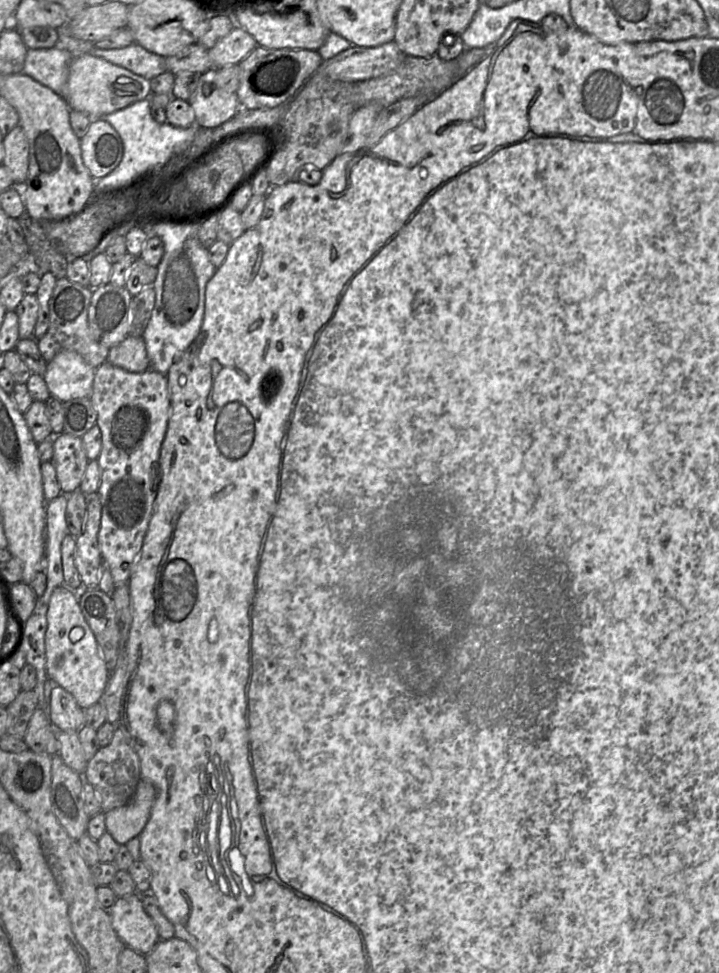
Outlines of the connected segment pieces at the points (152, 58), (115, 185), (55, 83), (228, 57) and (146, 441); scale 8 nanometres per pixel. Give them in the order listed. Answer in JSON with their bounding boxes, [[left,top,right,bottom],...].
[[88,43,167,80],[94,98,289,196],[23,47,72,100],[208,27,258,69],[90,361,170,587]]

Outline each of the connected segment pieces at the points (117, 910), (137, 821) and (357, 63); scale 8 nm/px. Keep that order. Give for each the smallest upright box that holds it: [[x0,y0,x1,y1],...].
[[108,894,160,955],[105,778,156,846],[316,41,410,82]]

